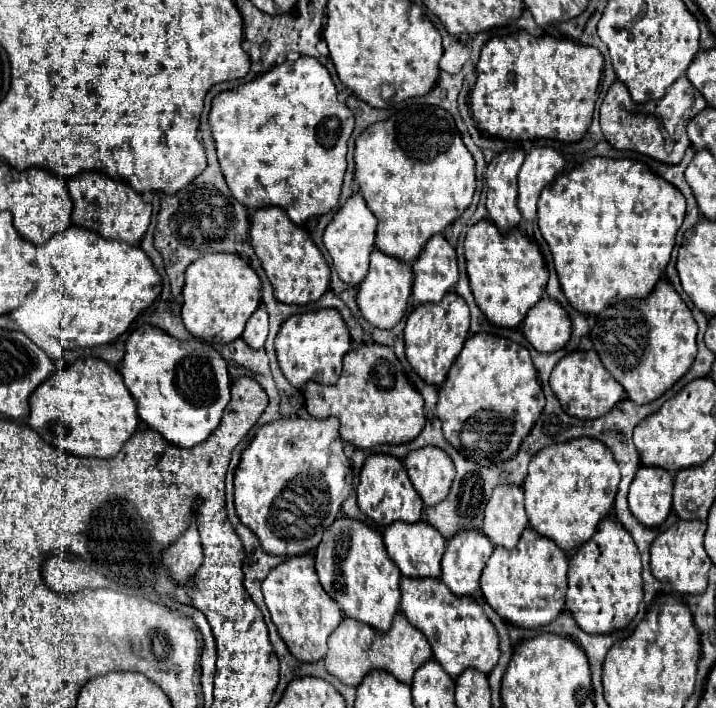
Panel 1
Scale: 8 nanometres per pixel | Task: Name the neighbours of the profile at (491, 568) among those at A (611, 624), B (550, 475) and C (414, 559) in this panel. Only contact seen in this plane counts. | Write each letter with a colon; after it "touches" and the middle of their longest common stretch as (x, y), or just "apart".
A: touches (567, 581)
B: touches (549, 539)
C: apart

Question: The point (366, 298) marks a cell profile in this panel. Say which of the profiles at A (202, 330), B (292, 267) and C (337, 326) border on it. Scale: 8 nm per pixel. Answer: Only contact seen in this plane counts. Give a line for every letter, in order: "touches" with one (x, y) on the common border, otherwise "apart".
A: apart
B: apart
C: apart

